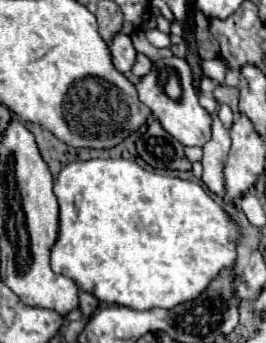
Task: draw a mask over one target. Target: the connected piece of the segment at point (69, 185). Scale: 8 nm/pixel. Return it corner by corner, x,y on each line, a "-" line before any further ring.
92,159
92,161
72,161
68,163
54,181
54,195
60,205
60,227
58,227
58,239
54,241
50,249
50,263
54,273
70,277
82,291
94,295
96,299
104,303
116,303
124,305
136,311
146,311
154,307
172,309
174,305
180,305
182,301
190,301
206,289
206,285
220,273
222,267
236,263
236,239
240,237
240,229
232,217
224,213
224,209
204,191
202,185
194,181
184,181
178,177
156,170
142,169
138,163
130,159

